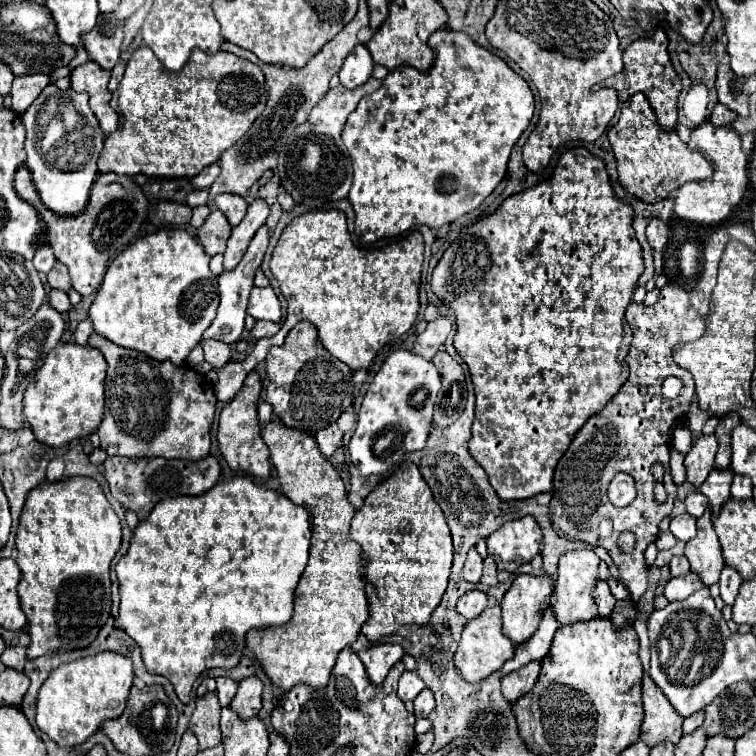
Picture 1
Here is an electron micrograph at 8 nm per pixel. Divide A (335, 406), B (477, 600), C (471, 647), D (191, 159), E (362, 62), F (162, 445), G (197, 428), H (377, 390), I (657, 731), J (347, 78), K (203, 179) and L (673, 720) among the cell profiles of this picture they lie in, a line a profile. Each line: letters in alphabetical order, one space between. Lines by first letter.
A
B
C
D
E J
F G
H
I L
K

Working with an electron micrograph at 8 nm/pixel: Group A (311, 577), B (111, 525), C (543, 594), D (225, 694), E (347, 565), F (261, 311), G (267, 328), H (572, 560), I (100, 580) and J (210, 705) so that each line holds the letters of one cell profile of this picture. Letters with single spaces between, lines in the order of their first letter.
A E
B I
C
D
F
G
H
J

